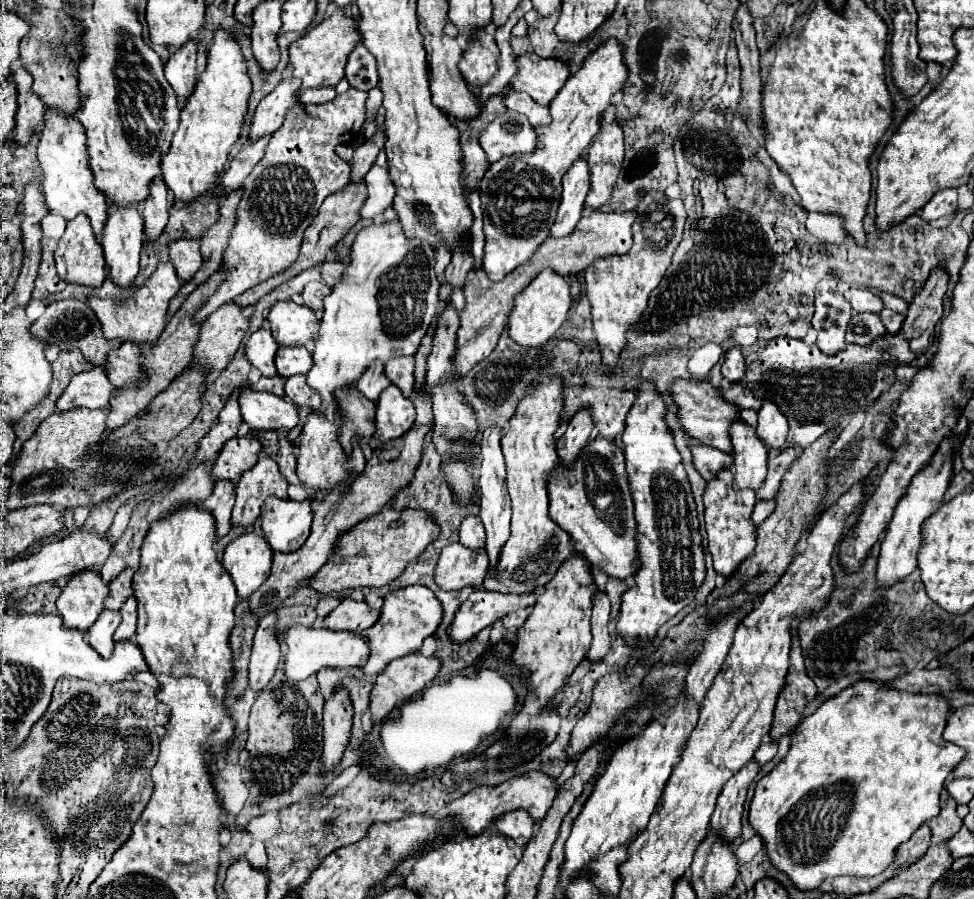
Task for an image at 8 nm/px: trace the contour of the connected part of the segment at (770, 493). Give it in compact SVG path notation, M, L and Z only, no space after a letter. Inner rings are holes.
M789 446L789 448L785 448L785 450L777 452L777 454L771 454L765 488L761 488L761 492L757 494L757 498L767 500L767 498L773 498L773 496L777 494L777 490L779 490L779 486L781 486L781 480L783 480L783 476L789 472L789 468L791 468L791 464L795 462L797 454L799 454L799 448L795 448L795 446Z

